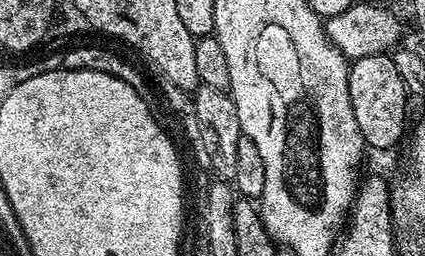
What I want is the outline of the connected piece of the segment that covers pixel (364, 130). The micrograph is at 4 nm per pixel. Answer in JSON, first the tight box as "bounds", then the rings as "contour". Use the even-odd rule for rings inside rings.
{"bounds":[348,54,408,151],"contour":[[[389,54],[360,57],[353,60],[350,63],[348,93],[352,101],[352,113],[356,113],[356,125],[360,125],[362,141],[367,148],[375,147],[378,151],[386,151],[389,147],[396,146],[398,142],[398,146],[403,142],[408,131],[408,123],[406,127],[406,100],[408,100],[408,94],[404,81],[401,80],[400,74],[396,73],[396,68]]]}

